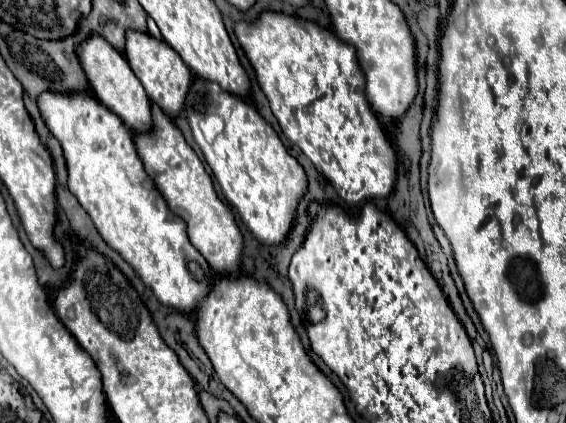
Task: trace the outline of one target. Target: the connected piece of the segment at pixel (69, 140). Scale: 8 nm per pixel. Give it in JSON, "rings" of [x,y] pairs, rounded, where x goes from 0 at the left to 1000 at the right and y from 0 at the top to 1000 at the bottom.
{"rings":[[[74,220],[67,229],[67,253],[74,262],[74,277],[85,305],[110,338],[117,390],[120,390],[120,447],[134,461],[141,485],[152,494],[180,565],[201,593],[208,593],[219,608],[219,617],[226,617],[237,645],[251,660],[254,674],[269,683],[269,693],[286,721],[304,726],[318,740],[343,735],[350,716],[375,683],[378,645],[367,617],[357,608],[357,598],[339,584],[329,556],[329,527],[322,522],[322,513],[300,499],[290,466],[276,447],[272,428],[254,404],[251,376],[244,371],[240,343],[233,333],[233,310],[208,281],[208,272],[191,262],[184,248],[177,248],[166,234],[166,225],[155,225],[155,220],[131,220],[131,225]]]}

